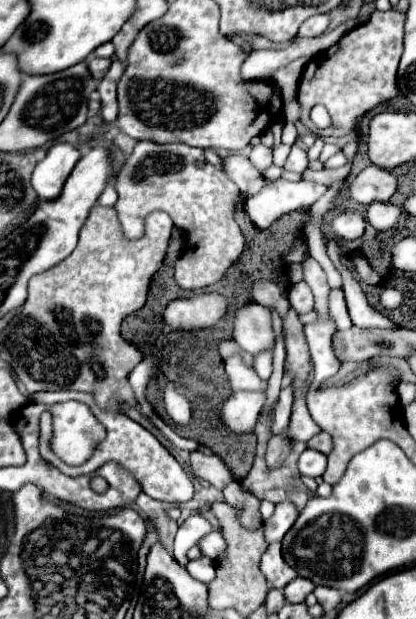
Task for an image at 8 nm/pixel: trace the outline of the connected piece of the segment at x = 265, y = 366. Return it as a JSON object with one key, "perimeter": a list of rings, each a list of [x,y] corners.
{"perimeter":[[[272,349],[254,355],[254,363],[252,365],[254,365],[254,371],[258,373],[258,377],[262,381],[268,381],[270,375],[272,375]]]}

